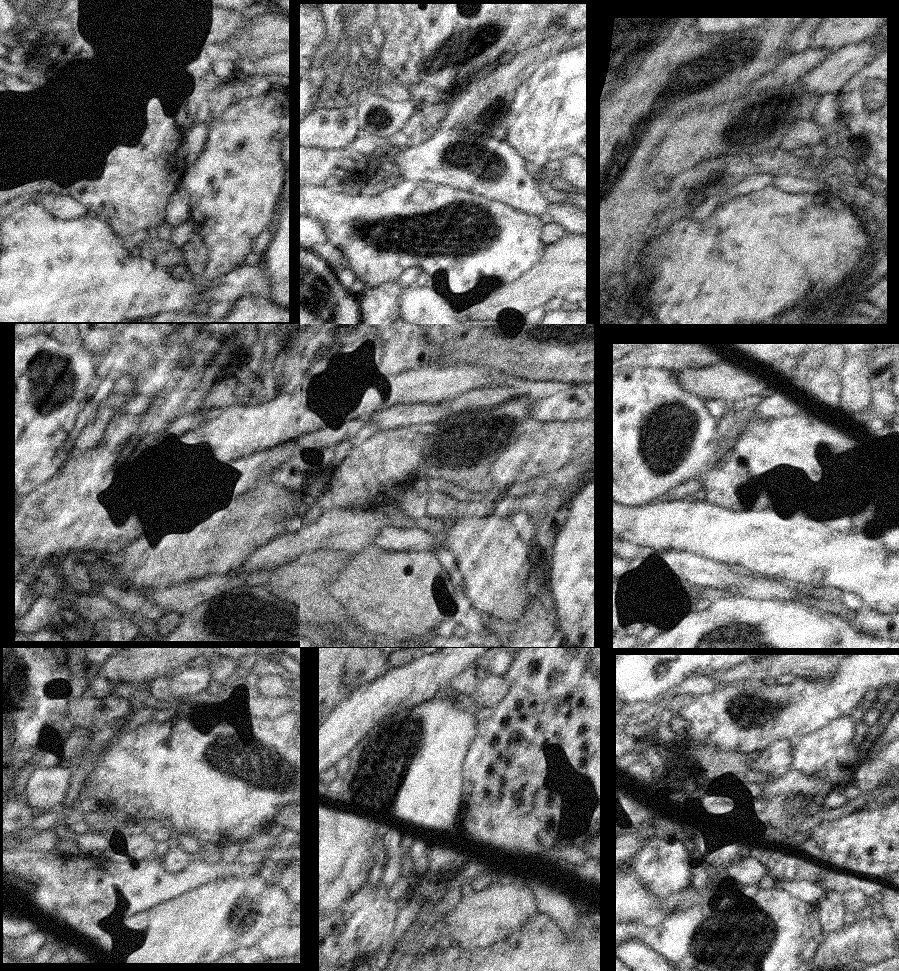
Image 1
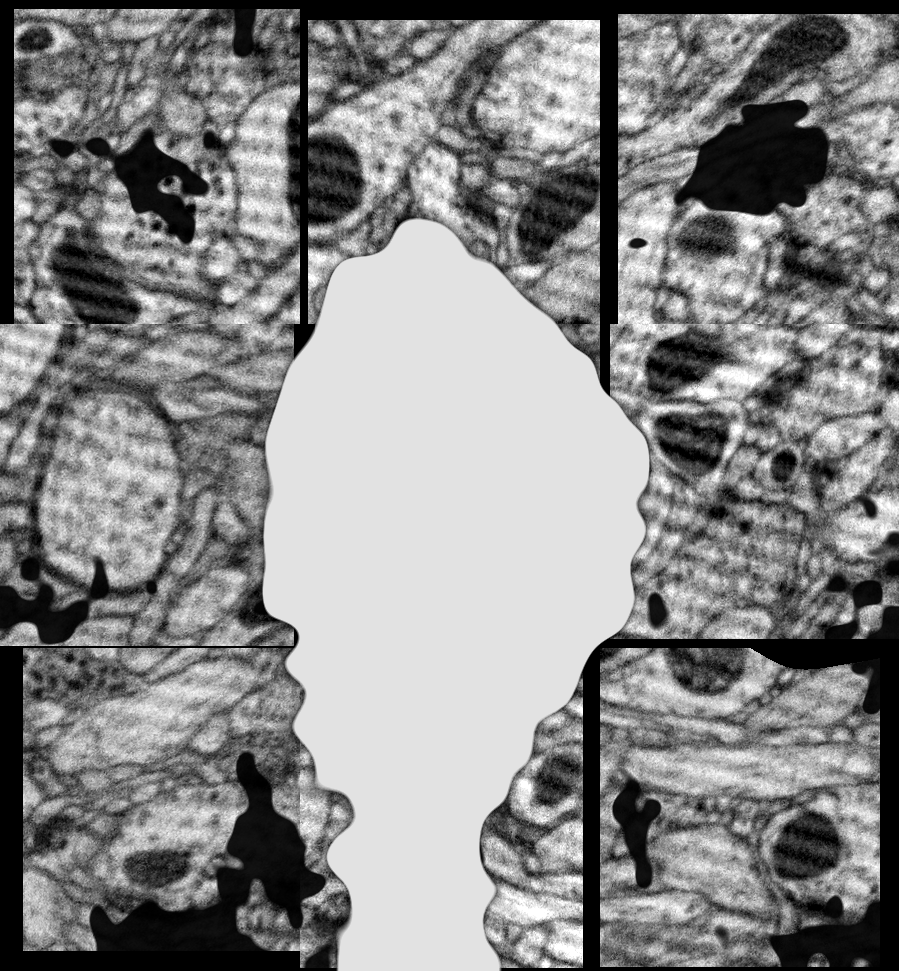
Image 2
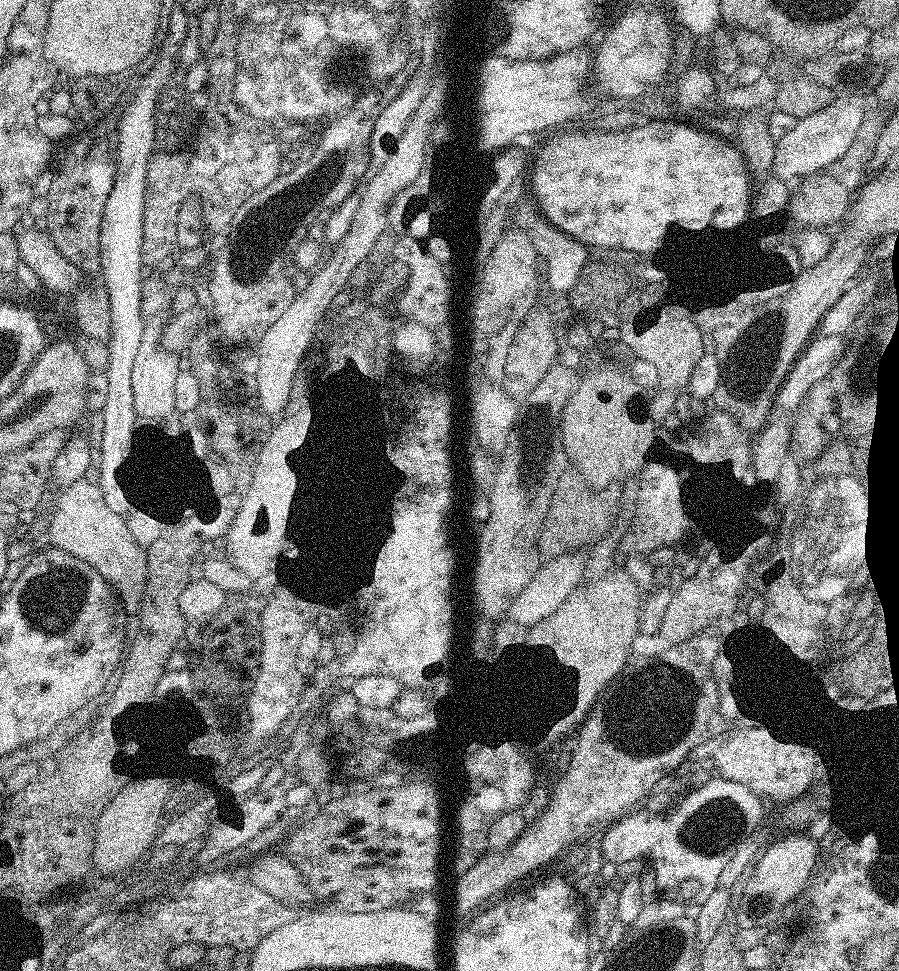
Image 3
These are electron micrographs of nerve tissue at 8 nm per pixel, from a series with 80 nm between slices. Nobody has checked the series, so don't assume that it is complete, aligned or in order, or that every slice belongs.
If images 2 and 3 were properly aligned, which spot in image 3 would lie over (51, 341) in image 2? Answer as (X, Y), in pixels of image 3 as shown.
(490, 141)

